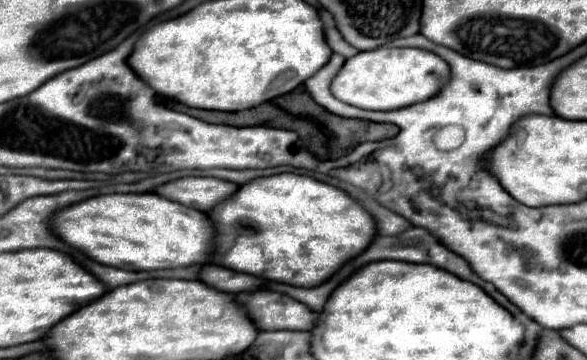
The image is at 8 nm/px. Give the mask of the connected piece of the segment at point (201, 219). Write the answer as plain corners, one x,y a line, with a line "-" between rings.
110,193
110,195
88,197
86,201
78,201
56,211
48,219
48,225
58,239
82,251
92,261
128,271
156,271
156,269
176,269
188,265
206,265
210,263
208,257
214,239
214,229
204,213
174,203
170,199
164,199
156,193

